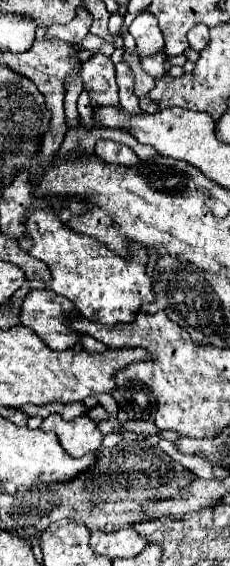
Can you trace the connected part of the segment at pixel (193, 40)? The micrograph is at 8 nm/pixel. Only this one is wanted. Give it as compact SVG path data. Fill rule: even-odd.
M196 25L188 31L188 43L190 43L190 49L194 51L202 51L206 45L208 45L210 37L208 37L208 27L206 25Z

